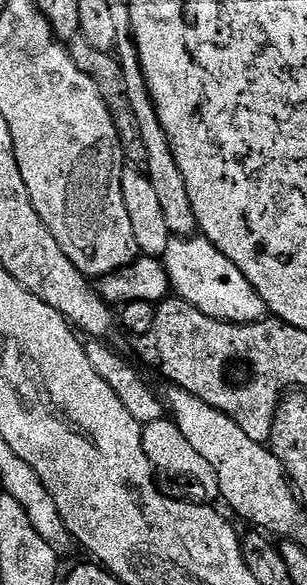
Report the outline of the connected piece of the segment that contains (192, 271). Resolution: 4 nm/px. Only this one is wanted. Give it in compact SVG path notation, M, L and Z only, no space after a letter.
M193 234L169 239L162 259L171 291L179 299L190 302L190 306L202 310L202 314L231 324L253 324L269 315L269 301L260 297L246 274L205 236Z

